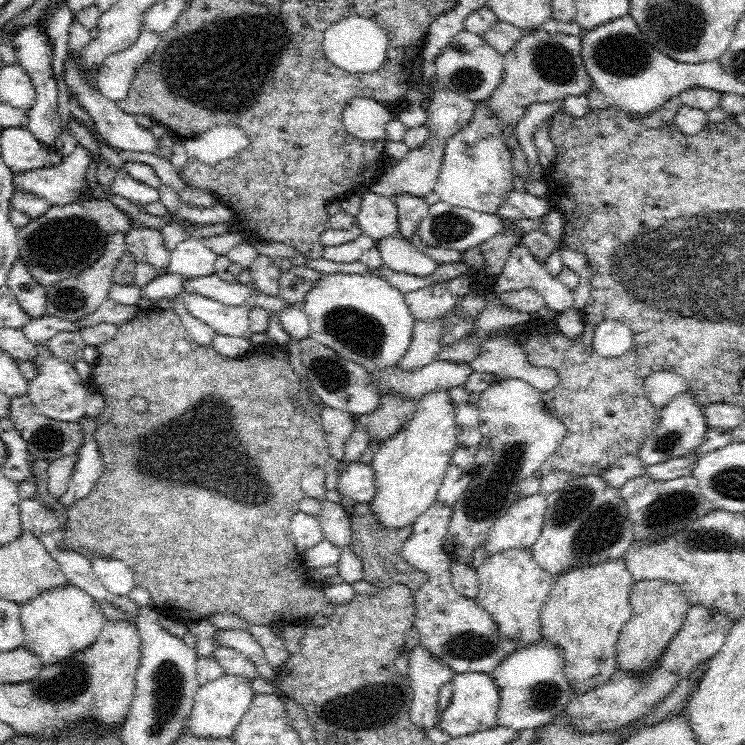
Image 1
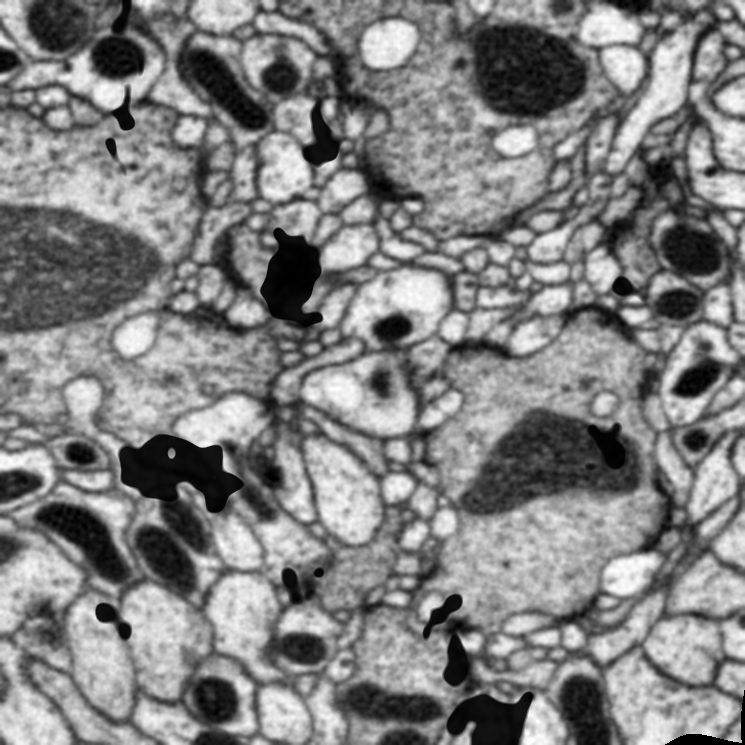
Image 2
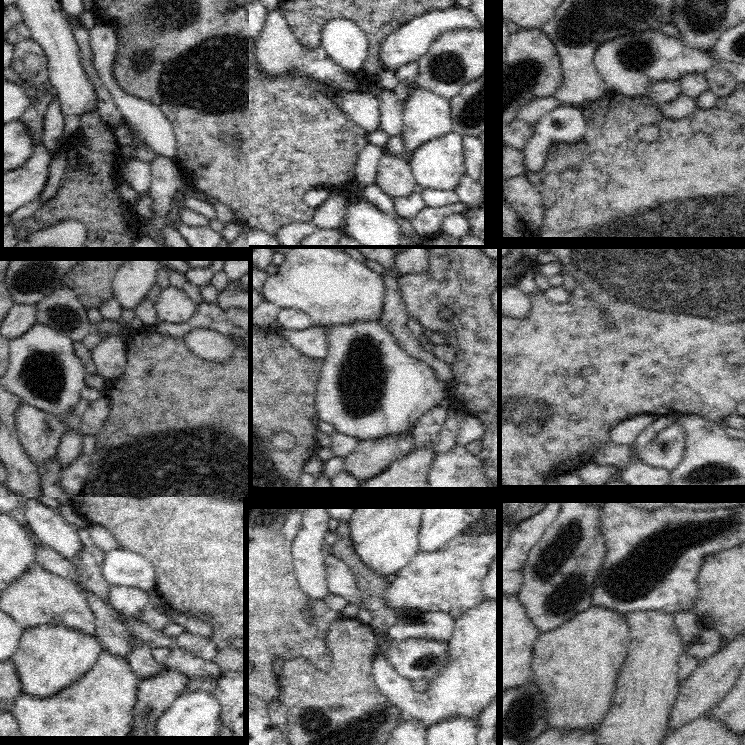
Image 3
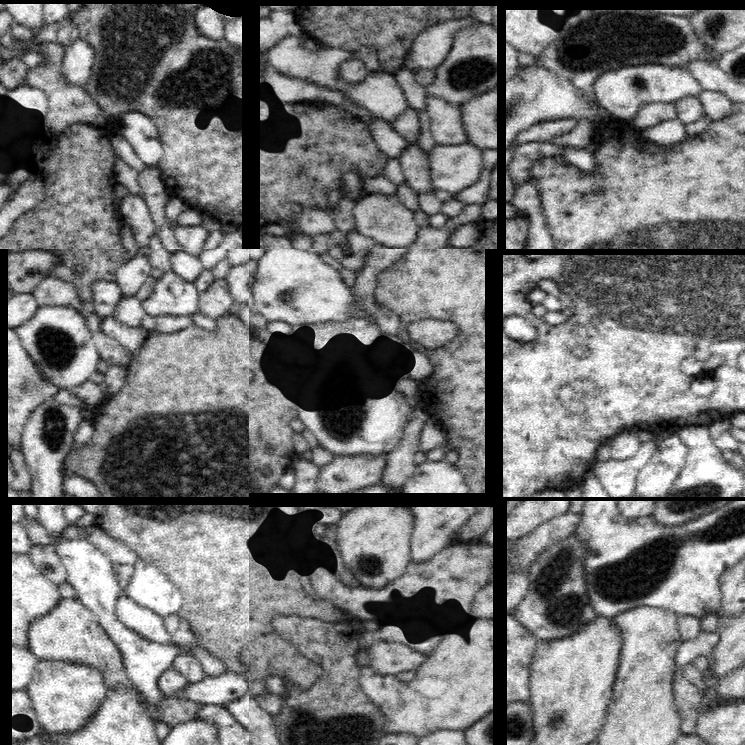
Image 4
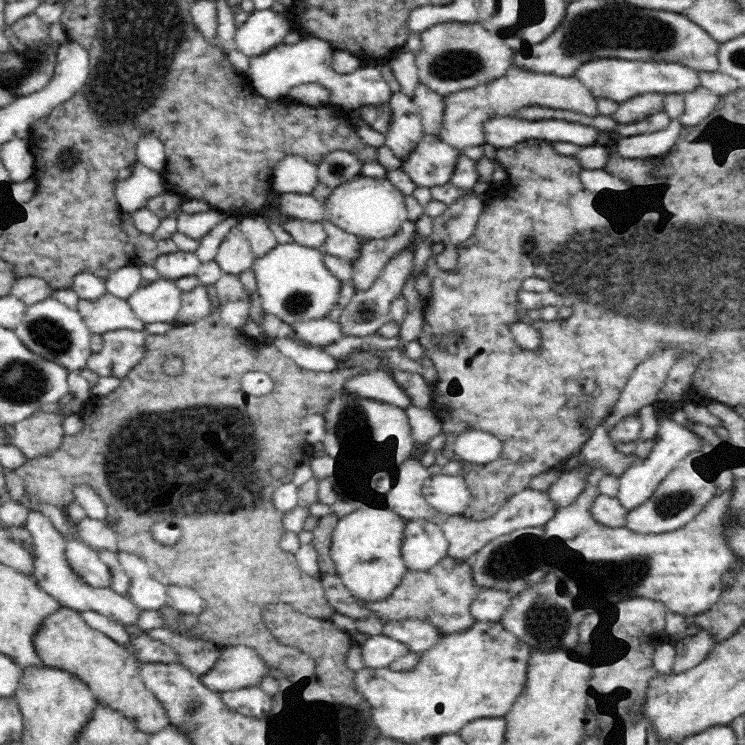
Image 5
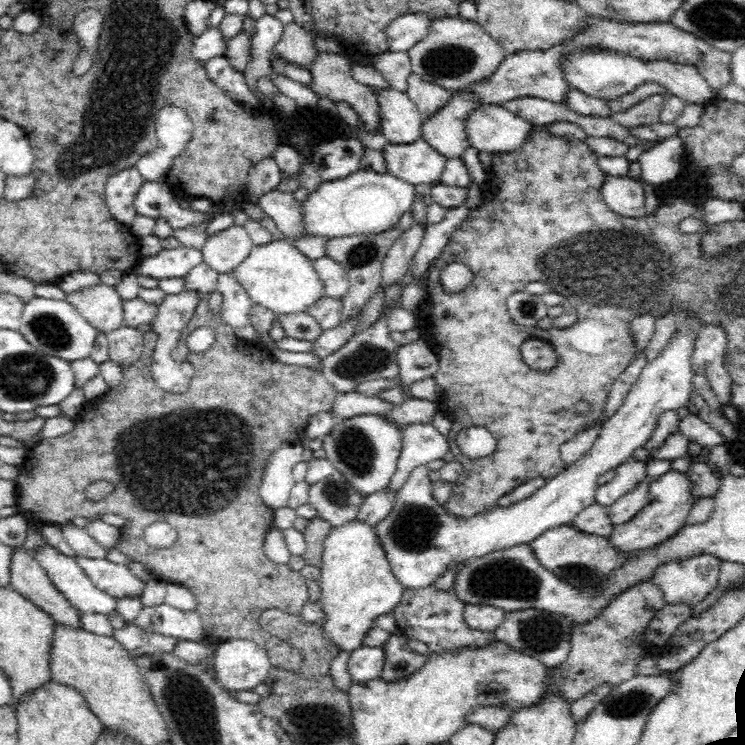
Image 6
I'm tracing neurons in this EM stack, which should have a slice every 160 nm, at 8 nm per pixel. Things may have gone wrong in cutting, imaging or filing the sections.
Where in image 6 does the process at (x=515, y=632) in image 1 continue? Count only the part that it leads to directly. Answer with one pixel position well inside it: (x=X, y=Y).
(x=391, y=720)

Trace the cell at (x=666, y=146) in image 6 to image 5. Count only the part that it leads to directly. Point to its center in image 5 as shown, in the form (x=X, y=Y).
(x=699, y=104)

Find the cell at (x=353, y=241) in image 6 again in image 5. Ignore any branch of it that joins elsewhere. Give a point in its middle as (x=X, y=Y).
(x=375, y=256)

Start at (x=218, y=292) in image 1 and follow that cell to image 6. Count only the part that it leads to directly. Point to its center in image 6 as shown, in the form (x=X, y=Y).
(x=279, y=276)

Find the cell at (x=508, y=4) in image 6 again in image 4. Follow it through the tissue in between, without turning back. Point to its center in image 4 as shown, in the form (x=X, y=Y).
(x=530, y=20)

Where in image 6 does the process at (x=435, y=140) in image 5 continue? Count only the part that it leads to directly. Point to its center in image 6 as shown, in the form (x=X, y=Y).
(x=419, y=164)

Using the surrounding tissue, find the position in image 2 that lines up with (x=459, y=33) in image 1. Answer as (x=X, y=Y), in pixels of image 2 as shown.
(x=285, y=33)

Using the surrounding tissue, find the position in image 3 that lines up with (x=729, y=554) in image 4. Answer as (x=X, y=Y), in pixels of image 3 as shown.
(x=725, y=556)

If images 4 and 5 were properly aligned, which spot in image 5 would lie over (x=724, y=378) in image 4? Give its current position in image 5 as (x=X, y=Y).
(x=719, y=372)

